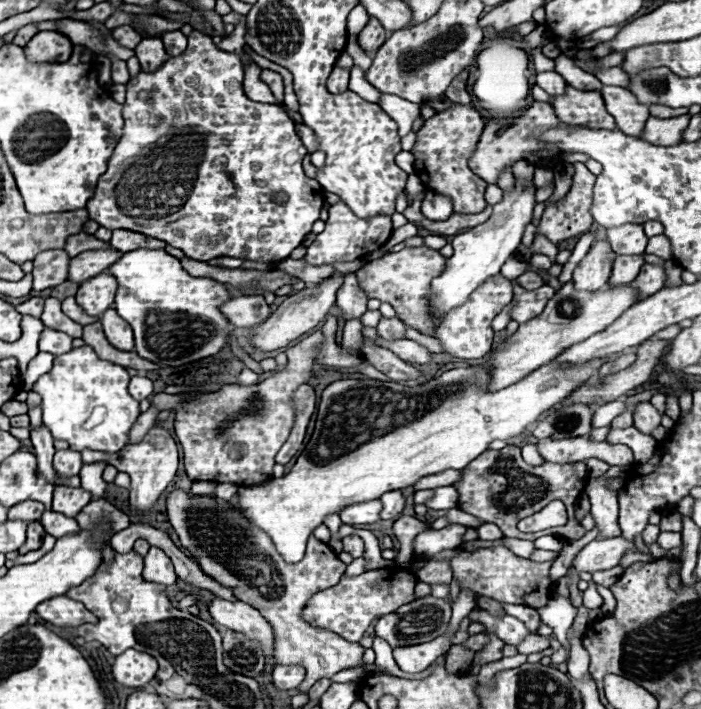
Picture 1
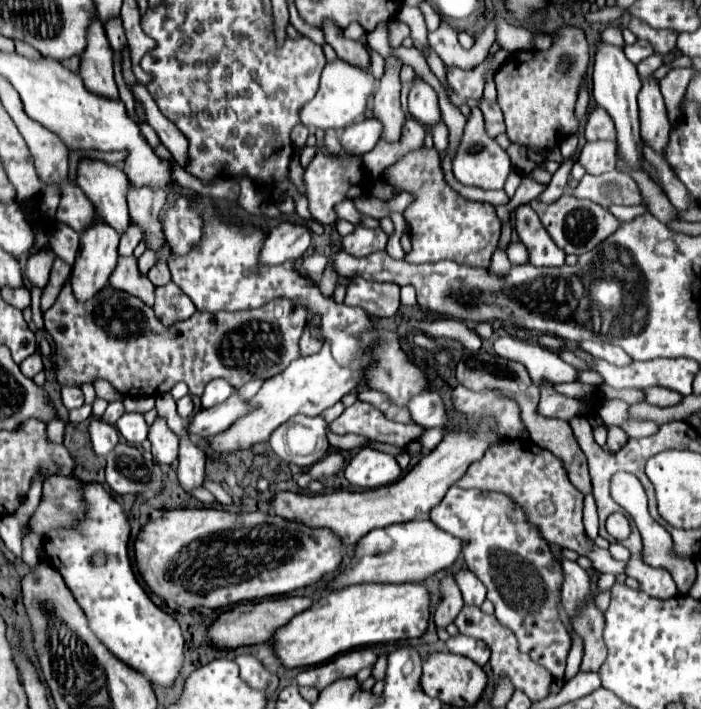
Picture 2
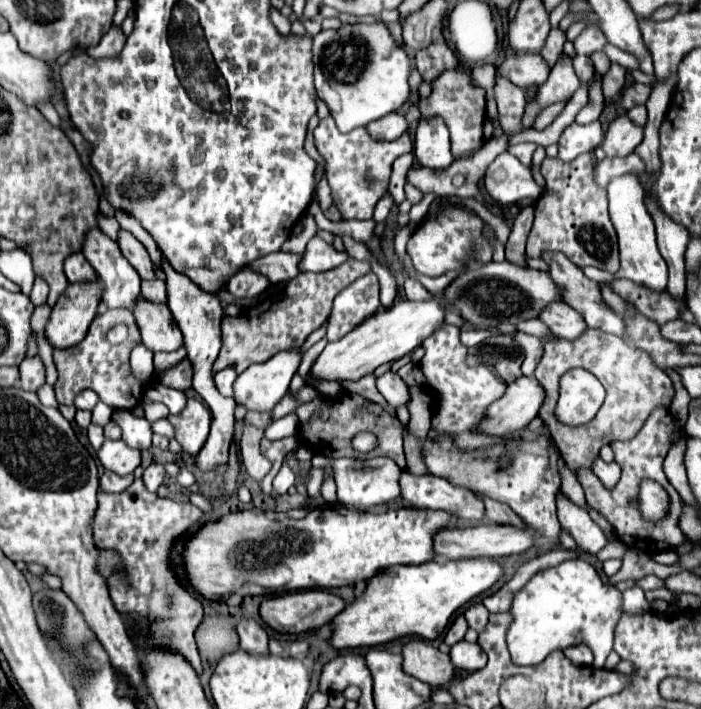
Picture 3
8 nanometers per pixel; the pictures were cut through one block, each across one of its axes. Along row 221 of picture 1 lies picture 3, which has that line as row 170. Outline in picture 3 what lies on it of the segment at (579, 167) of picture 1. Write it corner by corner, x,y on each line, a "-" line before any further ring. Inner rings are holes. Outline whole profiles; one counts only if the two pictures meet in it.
586,152
572,162
546,158
540,172
546,178
546,194
534,204
536,216
526,254
530,258
542,258
544,252
562,252
576,266
588,264
616,274
620,268
618,238
608,214
606,194
594,184
594,154

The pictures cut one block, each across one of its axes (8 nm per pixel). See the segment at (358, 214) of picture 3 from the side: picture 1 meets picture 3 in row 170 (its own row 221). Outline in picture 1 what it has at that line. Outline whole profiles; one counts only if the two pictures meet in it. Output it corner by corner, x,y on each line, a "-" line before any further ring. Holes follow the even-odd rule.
338,202
330,206
330,218
326,220
326,228
322,234
316,236
316,240
308,246
308,252
304,256
306,264
310,266
324,266
324,264
334,264
334,262
352,262
368,252
378,250
392,234
392,222
390,216
374,216
374,218
358,218
354,212
344,204

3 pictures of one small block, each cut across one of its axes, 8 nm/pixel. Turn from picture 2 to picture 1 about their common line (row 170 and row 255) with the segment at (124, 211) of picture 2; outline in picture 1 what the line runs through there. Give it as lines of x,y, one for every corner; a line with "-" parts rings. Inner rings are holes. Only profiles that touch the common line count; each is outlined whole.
114,248
86,250
86,252
82,252
82,254
78,254
76,258
70,260
68,280
80,284
80,282
100,274
102,270
110,268
110,264
114,264
118,258
122,258
122,252
118,252

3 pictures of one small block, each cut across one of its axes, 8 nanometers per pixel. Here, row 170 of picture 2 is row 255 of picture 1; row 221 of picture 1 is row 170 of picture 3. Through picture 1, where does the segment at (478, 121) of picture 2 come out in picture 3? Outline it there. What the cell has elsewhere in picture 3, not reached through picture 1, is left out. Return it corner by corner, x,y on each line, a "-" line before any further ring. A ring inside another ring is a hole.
502,152
488,166
484,188
500,204
516,204
520,198
538,198
542,194
532,178
532,170
508,152

